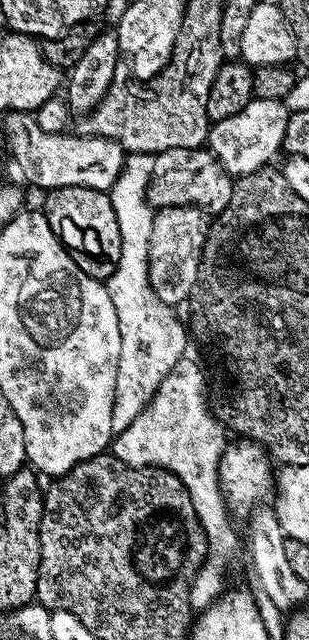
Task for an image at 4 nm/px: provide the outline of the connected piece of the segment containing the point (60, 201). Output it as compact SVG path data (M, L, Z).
M56 187L46 195L47 200L41 207L53 233L86 275L106 281L115 272L117 261L121 261L121 229L117 225L117 213L113 213L110 194L88 187Z

